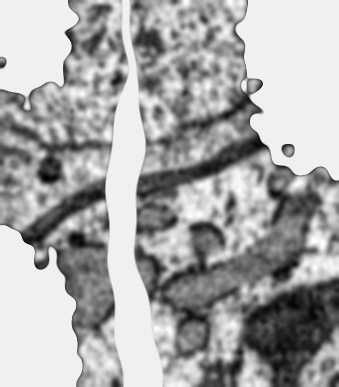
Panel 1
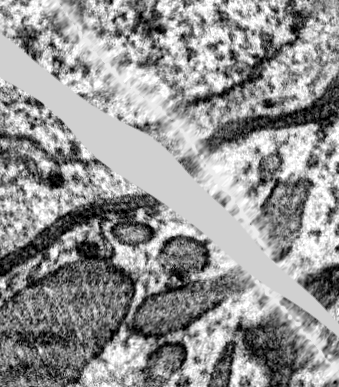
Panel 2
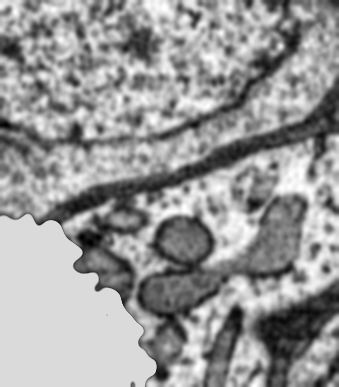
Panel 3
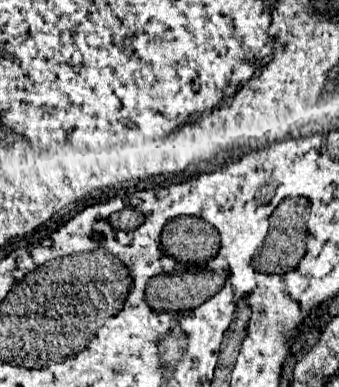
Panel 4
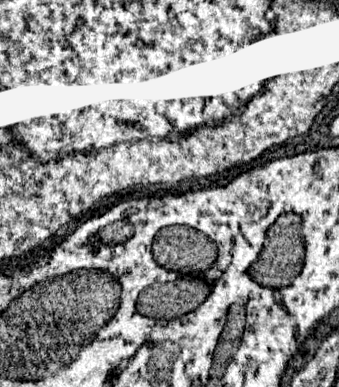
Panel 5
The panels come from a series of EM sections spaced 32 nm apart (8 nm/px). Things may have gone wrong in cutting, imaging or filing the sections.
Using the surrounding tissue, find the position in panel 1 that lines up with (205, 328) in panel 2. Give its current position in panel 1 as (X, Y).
(223, 312)

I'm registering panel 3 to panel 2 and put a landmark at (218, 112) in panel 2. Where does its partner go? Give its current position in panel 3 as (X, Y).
(210, 136)

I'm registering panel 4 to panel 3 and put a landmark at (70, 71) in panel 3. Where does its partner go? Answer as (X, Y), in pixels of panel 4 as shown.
(63, 72)

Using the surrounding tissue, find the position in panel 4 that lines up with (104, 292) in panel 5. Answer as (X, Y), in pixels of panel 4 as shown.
(109, 279)

